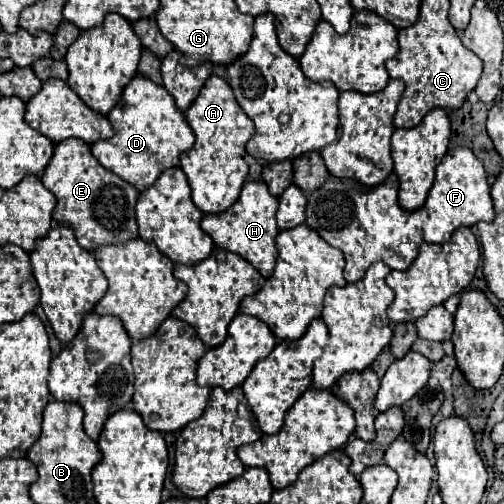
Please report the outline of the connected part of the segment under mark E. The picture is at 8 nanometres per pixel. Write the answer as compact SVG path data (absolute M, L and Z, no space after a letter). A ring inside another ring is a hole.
M66 139L56 145L54 159L42 175L42 183L58 199L52 213L54 221L74 229L78 245L92 253L100 245L126 243L138 237L138 225L134 217L134 207L138 201L138 191L128 183L122 183L118 175L110 175L90 153L90 147L82 139Z

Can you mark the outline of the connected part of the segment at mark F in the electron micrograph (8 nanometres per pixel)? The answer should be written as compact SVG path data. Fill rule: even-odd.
M468 147L450 149L436 167L434 185L424 205L424 209L428 211L428 221L424 223L424 241L446 243L460 227L474 227L478 221L492 221L494 205L486 179L488 175L484 171L484 165Z

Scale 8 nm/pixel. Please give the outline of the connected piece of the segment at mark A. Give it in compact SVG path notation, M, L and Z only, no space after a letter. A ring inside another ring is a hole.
M212 75L202 87L196 101L186 111L186 121L194 129L196 143L190 151L182 155L180 169L186 173L194 205L202 213L218 215L236 203L240 189L248 175L246 163L246 143L256 133L252 119L236 103L232 87L222 79Z

